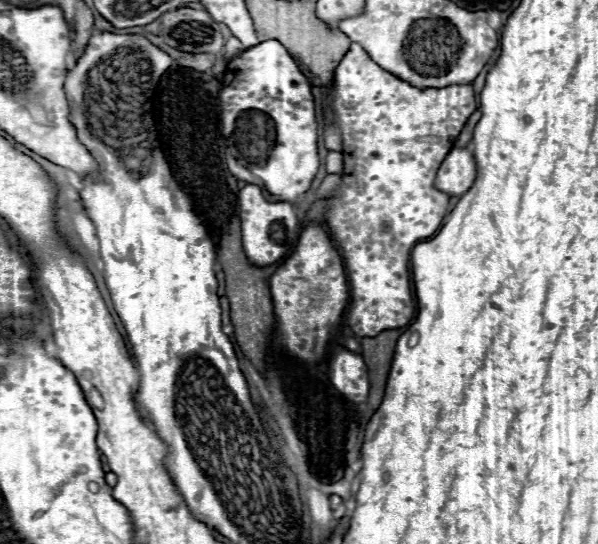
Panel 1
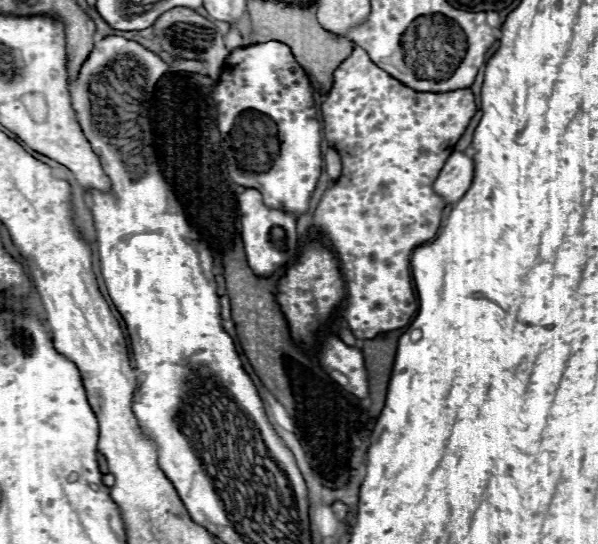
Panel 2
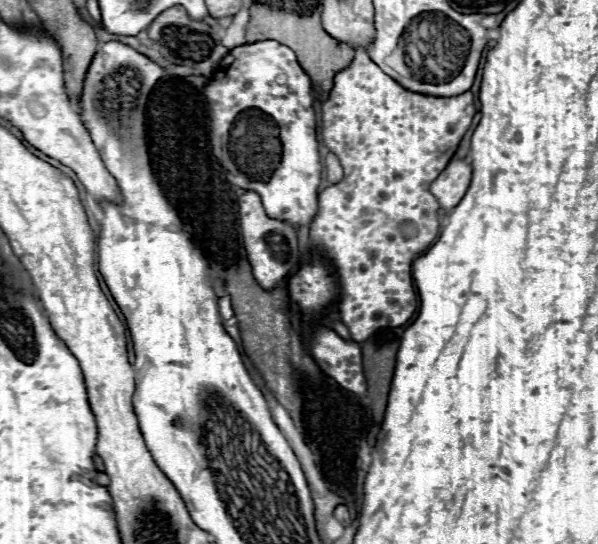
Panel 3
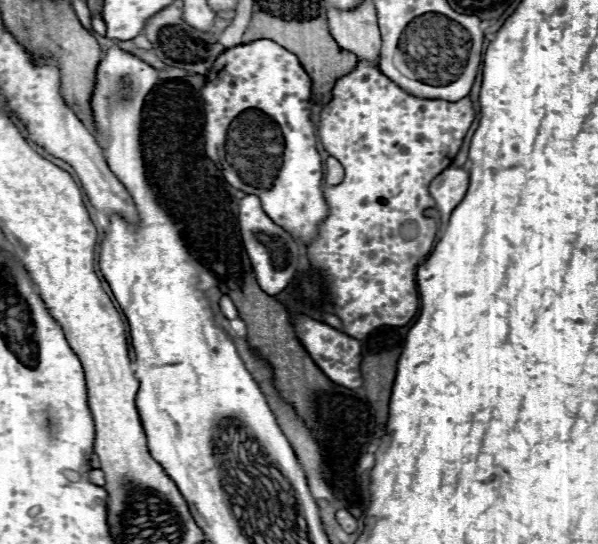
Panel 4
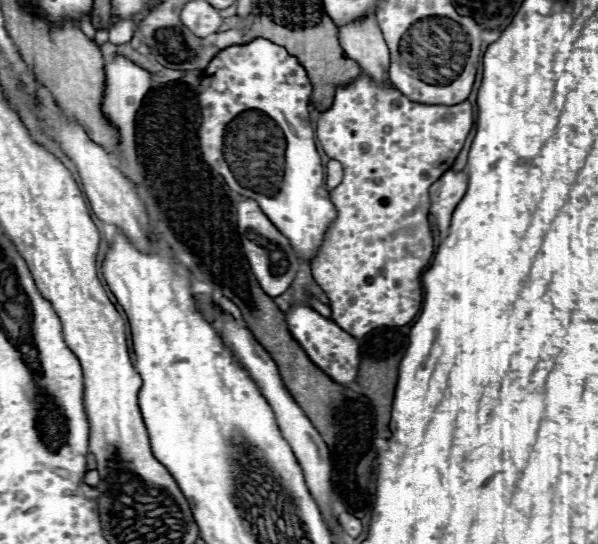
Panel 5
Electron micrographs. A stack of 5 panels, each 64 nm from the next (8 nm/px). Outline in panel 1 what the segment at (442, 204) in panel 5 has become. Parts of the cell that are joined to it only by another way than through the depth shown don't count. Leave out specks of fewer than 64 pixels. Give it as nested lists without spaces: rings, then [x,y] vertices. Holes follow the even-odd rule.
[[[454,146],[440,164],[436,188],[450,196],[460,196],[472,186],[474,180],[476,180],[476,162],[472,152],[468,148]]]

